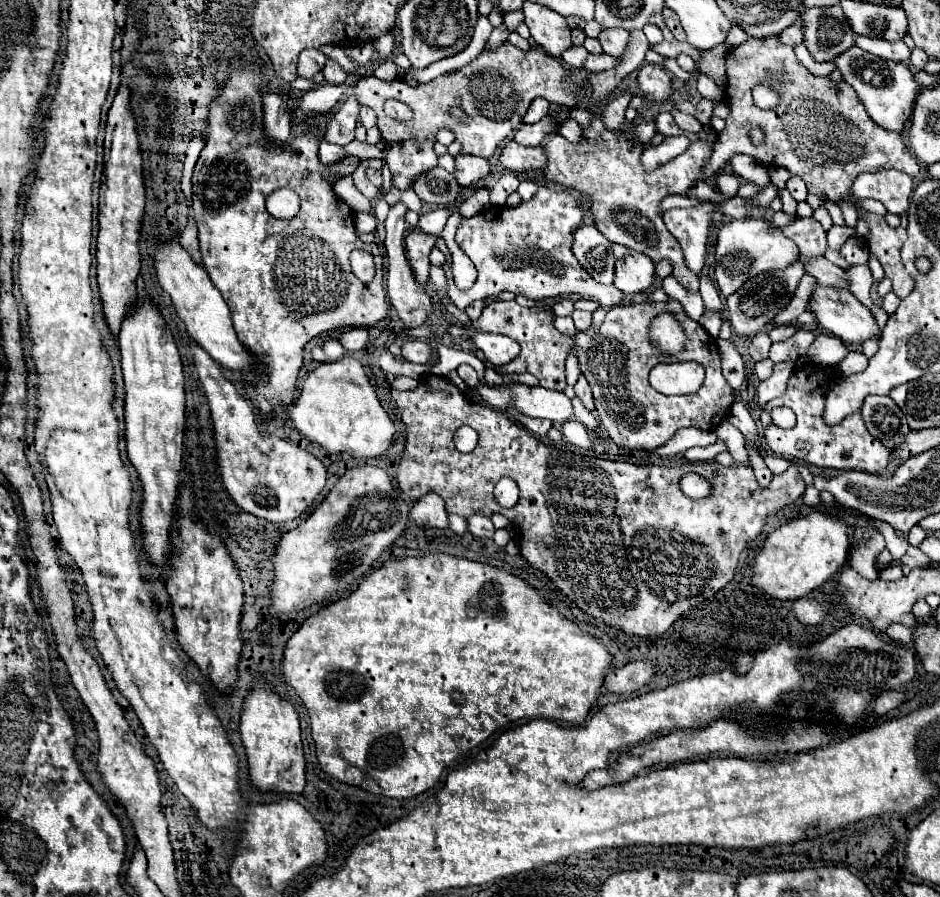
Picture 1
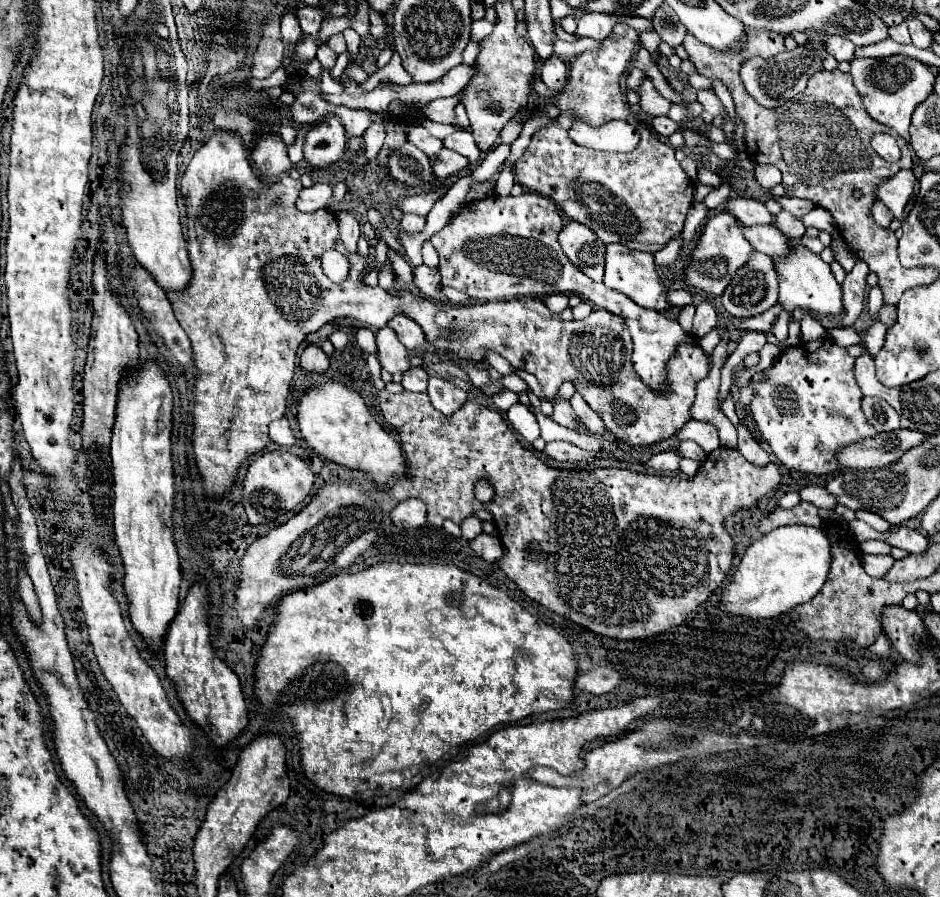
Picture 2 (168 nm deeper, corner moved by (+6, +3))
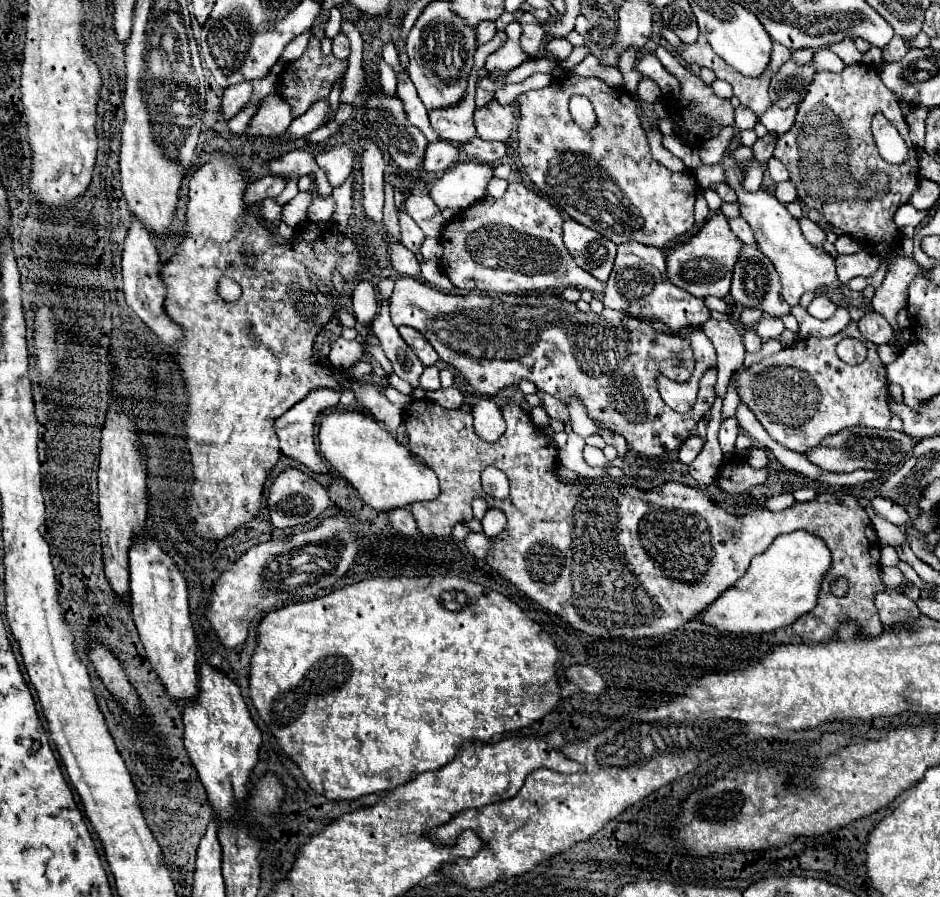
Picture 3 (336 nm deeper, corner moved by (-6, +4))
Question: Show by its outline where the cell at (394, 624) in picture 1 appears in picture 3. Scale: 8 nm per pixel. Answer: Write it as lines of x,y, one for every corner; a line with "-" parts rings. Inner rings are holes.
423,575
423,577
367,577
329,595
285,605
263,617
257,633
257,647
251,657
249,695
259,715
279,741
281,749
301,767
309,785
327,799
359,799
369,793
387,793
405,785
425,771
437,771
453,761
465,741
489,741
507,731
523,729
561,705
557,663
561,651
551,635
511,599
497,591
487,591
479,583
461,577

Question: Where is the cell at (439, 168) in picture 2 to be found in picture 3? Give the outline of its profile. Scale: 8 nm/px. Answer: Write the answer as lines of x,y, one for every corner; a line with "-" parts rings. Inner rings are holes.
449,141
429,143
427,151
425,151
423,169
431,171
431,173
443,173
457,163
457,157
459,157
459,149
453,143
449,143

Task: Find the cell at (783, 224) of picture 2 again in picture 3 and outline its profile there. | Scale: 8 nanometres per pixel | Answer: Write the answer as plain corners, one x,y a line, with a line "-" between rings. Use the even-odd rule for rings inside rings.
801,217
801,219
799,219
799,227
801,227
801,231
803,231
803,235
805,235
805,239
807,239
809,243
821,245
821,243
825,241
825,233
823,233
823,229
821,229
815,221
811,221
811,219
807,219
807,217

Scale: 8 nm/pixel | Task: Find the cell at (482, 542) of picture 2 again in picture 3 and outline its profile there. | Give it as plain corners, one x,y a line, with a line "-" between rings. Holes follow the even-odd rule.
469,533
469,537
465,539
467,549
469,549
475,557
481,557
481,559
487,557
487,553
489,553
489,549
491,549
491,543
493,543
493,539
489,539
485,533

